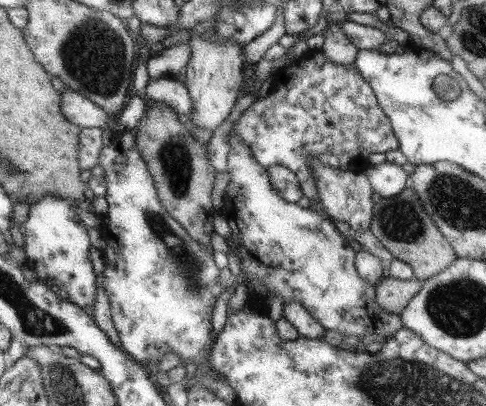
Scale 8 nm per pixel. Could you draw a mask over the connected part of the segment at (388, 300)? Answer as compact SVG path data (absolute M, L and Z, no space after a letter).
M415 277L401 281L399 279L384 278L377 283L377 305L387 313L400 315L407 304L417 295L424 282Z

